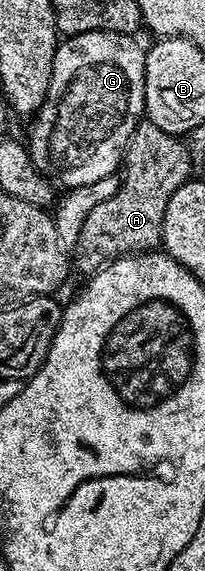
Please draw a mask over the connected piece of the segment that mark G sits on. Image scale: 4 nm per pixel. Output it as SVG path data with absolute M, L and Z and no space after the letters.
M93 31L77 33L58 42L48 94L31 121L31 141L26 142L26 147L35 168L60 186L63 184L67 189L76 189L79 185L97 183L97 179L112 176L120 168L127 143L145 113L147 55L144 46L139 46L135 40L134 36L126 33Z

